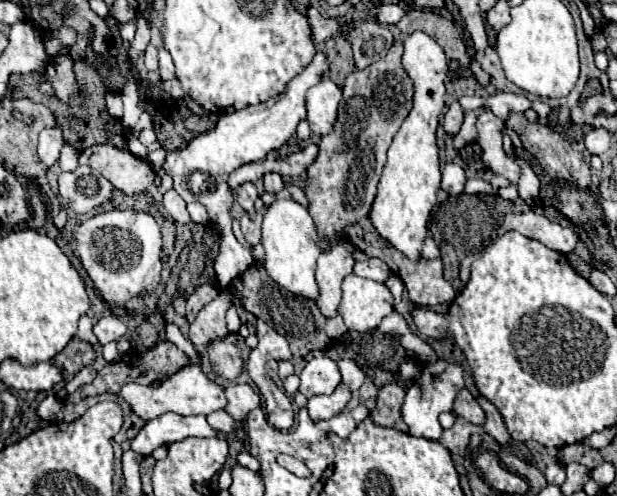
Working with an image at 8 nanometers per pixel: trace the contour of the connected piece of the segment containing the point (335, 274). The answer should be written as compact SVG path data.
M345 241L343 245L337 245L331 251L321 253L317 259L319 297L315 303L325 319L339 315L341 283L353 271L353 265L355 265L349 249L351 249L351 243Z

